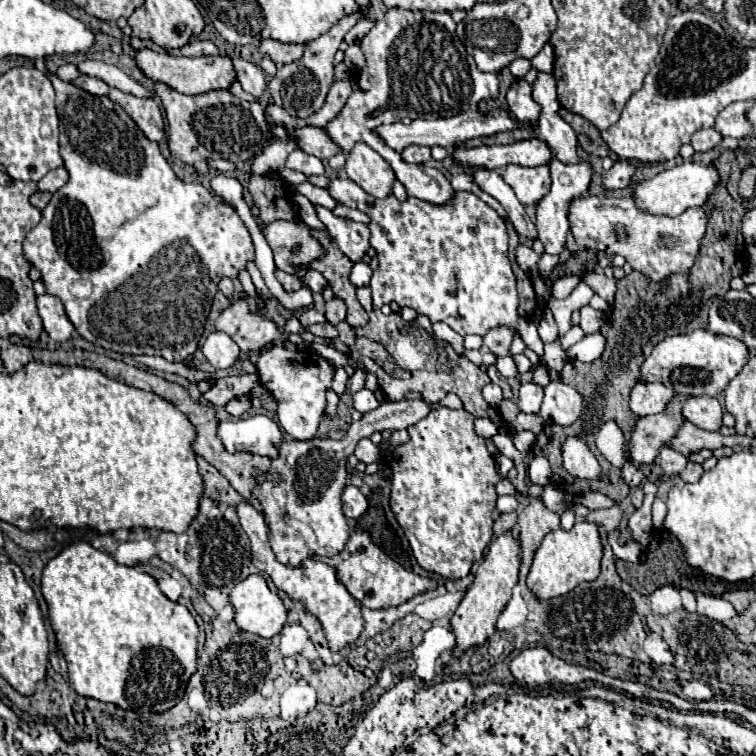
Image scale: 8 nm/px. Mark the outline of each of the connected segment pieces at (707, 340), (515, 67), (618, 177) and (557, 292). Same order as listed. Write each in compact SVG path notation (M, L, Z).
M694 330L690 334L678 334L658 342L640 366L640 380L660 382L664 386L670 384L674 392L684 396L718 396L744 368L748 358L748 346L736 342L736 338L714 336L708 330Z
M518 58L518 60L512 62L512 66L508 66L508 68L510 68L510 72L512 72L514 78L524 78L524 74L530 70L530 60Z
M616 162L606 174L604 174L604 188L608 192L616 192L616 190L624 190L630 186L632 182L632 174L634 174L634 166L628 162Z
M562 276L554 282L554 290L552 290L552 296L554 298L566 298L574 288L576 284L580 282L582 276Z

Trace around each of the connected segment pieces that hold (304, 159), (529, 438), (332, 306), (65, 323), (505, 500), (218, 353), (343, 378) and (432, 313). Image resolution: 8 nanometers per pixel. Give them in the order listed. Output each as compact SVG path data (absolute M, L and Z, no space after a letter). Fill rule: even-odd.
M294 150L294 152L288 154L286 168L296 170L296 172L302 172L302 174L306 174L306 176L314 176L314 174L320 176L320 174L324 174L324 164L322 164L322 160L316 158L316 156L308 156L308 154L300 152L300 150Z
M516 432L516 434L512 436L512 440L514 440L514 445L520 452L527 453L531 450L532 446L534 446L536 436L534 436L532 432Z
M334 298L330 302L326 302L326 322L336 326L346 318L346 306L344 302L340 302L340 298Z
M44 294L36 298L36 308L38 308L38 316L42 318L44 330L48 332L48 336L56 342L56 344L64 344L72 338L74 326L68 320L62 302L52 296L52 294Z
M500 496L496 510L498 510L500 514L506 514L506 512L514 512L516 506L518 506L518 502L516 502L514 496Z
M212 332L206 338L202 352L204 352L206 360L216 370L232 368L238 362L238 356L240 356L240 348L236 346L236 342L232 342L232 338L228 334L220 334L220 332Z
M334 367L334 370L332 389L338 396L341 396L346 391L346 386L350 377L342 367Z
M340 174L328 182L330 196L348 206L358 208L370 216L370 246L378 254L378 270L372 274L370 289L374 306L396 302L398 306L410 306L418 314L428 316L432 322L446 322L460 336L478 334L484 336L488 330L506 326L516 332L518 324L518 292L516 278L508 260L508 232L504 220L472 192L458 192L450 204L432 206L430 202L408 198L400 202L394 194L388 198L374 198L364 192L348 176Z

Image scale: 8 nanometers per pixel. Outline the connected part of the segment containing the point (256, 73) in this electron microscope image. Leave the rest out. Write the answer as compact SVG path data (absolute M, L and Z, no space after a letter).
M234 58L232 62L236 66L238 82L242 84L244 92L250 92L254 98L262 98L266 90L266 80L264 80L264 72L260 70L260 66L246 62L242 58Z

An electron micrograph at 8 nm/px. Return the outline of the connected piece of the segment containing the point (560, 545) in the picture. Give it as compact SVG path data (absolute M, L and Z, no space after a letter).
M578 522L572 530L552 530L546 534L538 550L534 552L532 566L528 572L528 588L534 592L538 600L550 600L574 590L580 582L592 582L600 574L600 558L602 558L602 542L598 536L598 526L590 522Z

